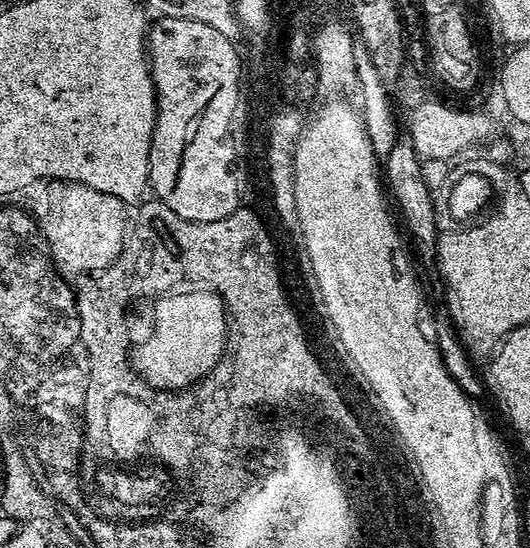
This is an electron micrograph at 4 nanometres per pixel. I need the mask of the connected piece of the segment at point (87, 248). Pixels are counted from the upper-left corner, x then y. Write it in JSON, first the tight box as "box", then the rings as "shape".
{"box":[16,179,126,281],"shape":[[[36,179],[26,186],[20,186],[16,204],[38,221],[45,234],[50,256],[66,280],[74,281],[104,270],[119,256],[126,243],[126,206],[122,200],[82,183]]]}

